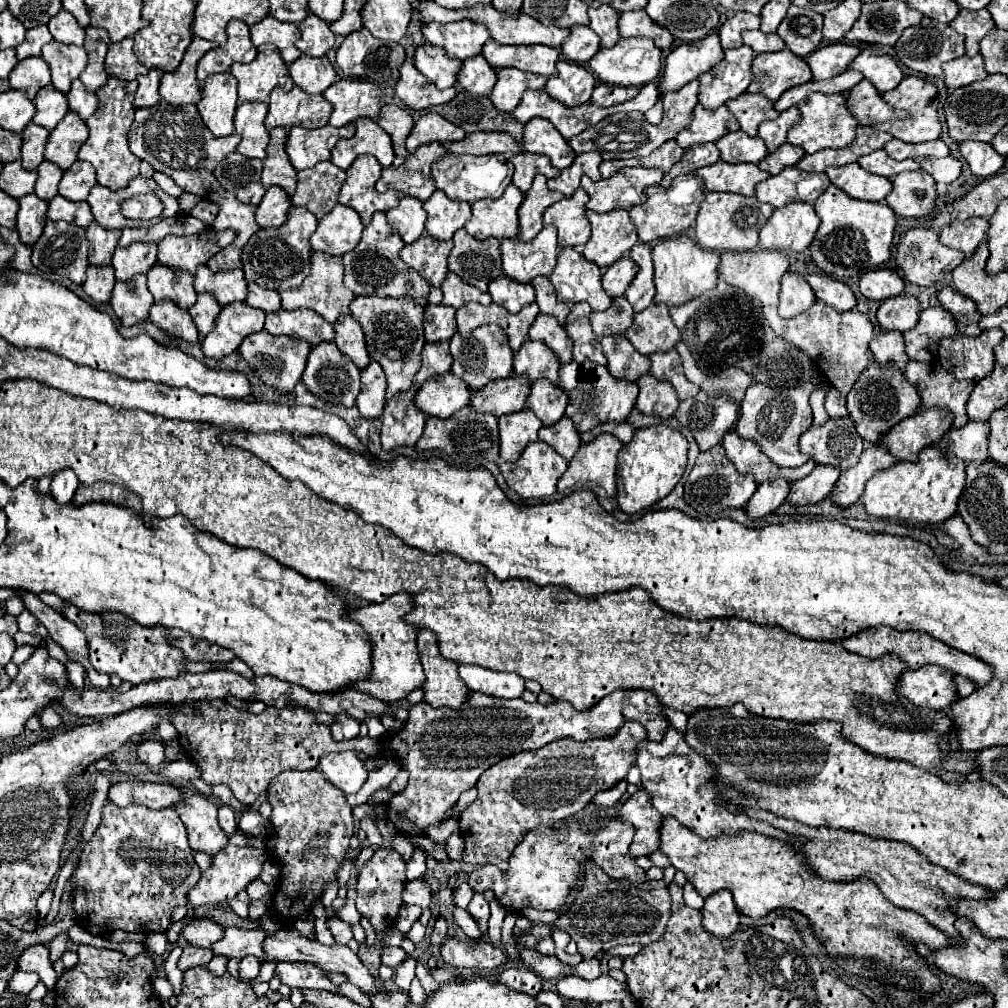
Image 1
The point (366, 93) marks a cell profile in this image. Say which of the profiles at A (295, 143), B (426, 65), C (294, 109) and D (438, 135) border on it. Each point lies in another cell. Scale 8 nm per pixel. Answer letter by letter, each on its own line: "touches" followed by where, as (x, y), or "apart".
A: touches (340, 126)
B: apart
C: touches (330, 103)
D: apart

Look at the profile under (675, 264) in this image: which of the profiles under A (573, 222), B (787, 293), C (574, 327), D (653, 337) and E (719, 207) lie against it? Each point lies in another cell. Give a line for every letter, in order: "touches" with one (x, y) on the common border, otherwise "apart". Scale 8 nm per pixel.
A: apart
B: apart
C: apart
D: touches (662, 303)
E: touches (706, 248)

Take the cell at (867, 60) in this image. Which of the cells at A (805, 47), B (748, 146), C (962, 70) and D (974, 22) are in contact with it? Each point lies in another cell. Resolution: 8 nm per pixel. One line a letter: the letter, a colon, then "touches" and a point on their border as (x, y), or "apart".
A: apart
B: apart
C: apart
D: apart

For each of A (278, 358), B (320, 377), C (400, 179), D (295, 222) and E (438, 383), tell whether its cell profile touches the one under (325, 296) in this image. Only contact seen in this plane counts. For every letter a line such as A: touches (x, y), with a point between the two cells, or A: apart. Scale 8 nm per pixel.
A: apart
B: apart
C: apart
D: touches (304, 278)
E: apart

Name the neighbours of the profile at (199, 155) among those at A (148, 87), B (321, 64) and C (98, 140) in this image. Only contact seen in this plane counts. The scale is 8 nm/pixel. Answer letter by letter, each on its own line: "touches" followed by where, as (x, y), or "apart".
A: touches (148, 107)
B: apart
C: touches (127, 138)

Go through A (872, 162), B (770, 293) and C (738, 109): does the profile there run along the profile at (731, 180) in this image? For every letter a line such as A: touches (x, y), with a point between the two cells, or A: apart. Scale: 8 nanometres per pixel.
A: apart
B: apart
C: apart

